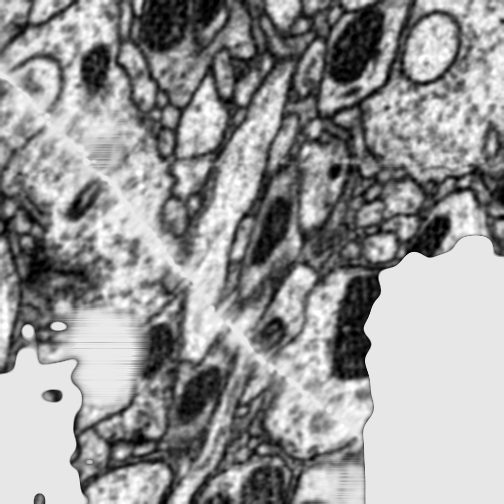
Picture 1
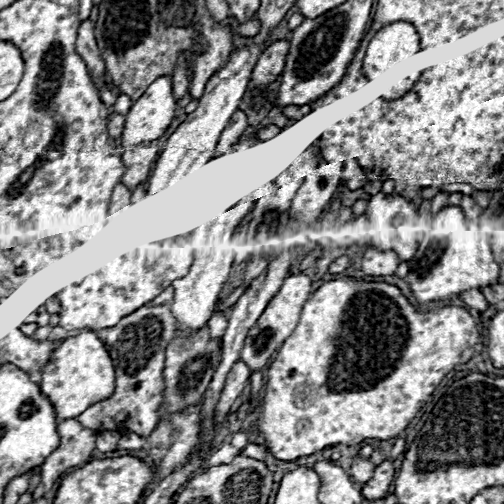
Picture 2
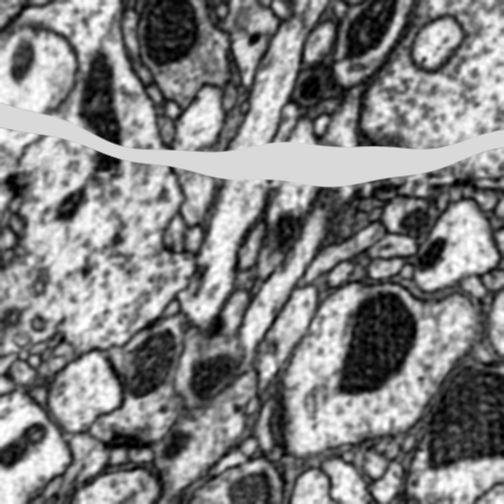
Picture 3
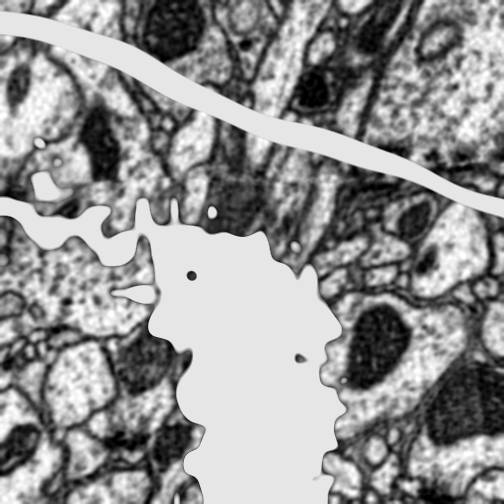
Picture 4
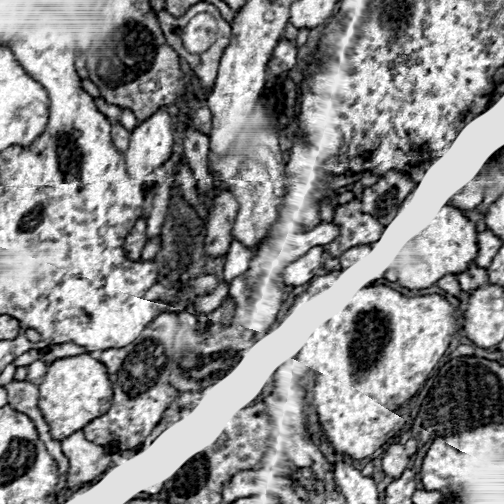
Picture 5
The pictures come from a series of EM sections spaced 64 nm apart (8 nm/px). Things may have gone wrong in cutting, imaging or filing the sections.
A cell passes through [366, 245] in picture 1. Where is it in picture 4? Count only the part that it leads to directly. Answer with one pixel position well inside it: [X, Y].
[377, 277]

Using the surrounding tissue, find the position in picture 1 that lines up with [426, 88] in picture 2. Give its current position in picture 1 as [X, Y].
[460, 66]

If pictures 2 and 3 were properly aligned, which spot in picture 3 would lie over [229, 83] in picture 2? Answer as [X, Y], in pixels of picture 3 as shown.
[278, 76]

